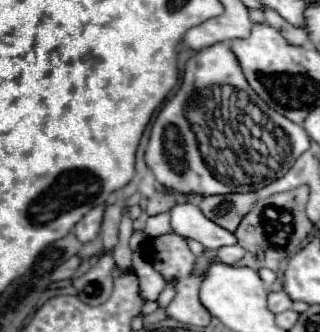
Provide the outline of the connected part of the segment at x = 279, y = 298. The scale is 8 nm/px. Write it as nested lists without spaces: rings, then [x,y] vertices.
[[[279,291],[279,293],[269,293],[267,303],[269,303],[269,309],[271,309],[273,313],[287,311],[287,309],[291,309],[291,305],[293,305],[293,301],[289,299],[289,295],[285,295],[285,291]]]

